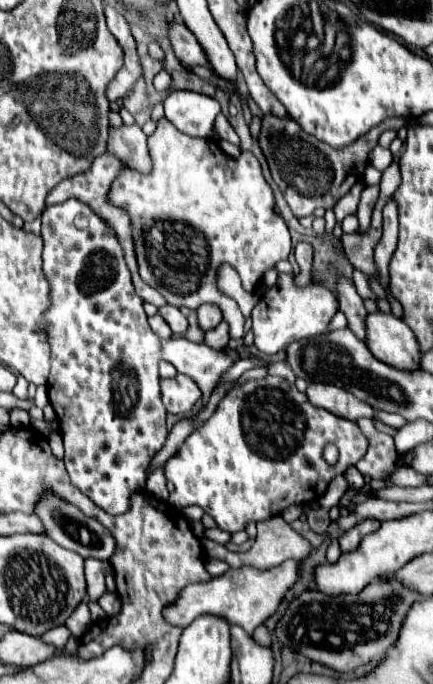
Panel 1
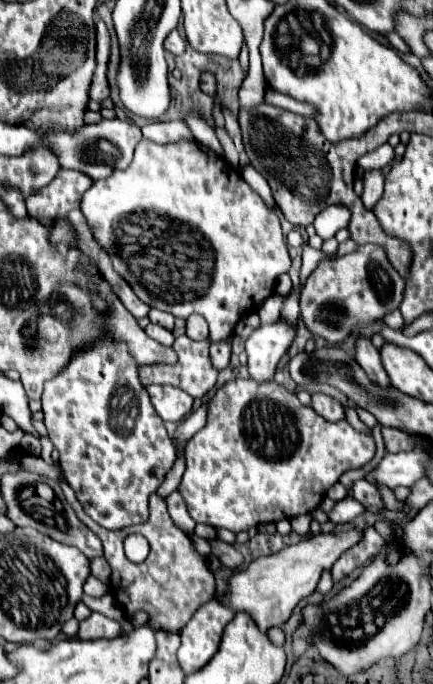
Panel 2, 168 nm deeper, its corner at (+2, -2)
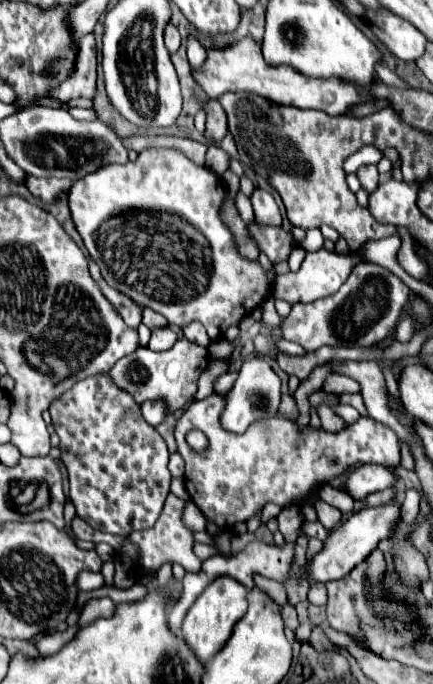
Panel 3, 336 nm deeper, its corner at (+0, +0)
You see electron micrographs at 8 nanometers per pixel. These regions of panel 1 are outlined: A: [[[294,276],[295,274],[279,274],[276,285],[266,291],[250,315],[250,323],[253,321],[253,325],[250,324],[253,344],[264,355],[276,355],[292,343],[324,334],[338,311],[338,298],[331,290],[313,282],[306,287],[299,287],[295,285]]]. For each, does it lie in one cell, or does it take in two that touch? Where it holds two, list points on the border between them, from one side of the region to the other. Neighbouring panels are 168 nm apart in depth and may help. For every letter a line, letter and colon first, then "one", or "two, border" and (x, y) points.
A: one

